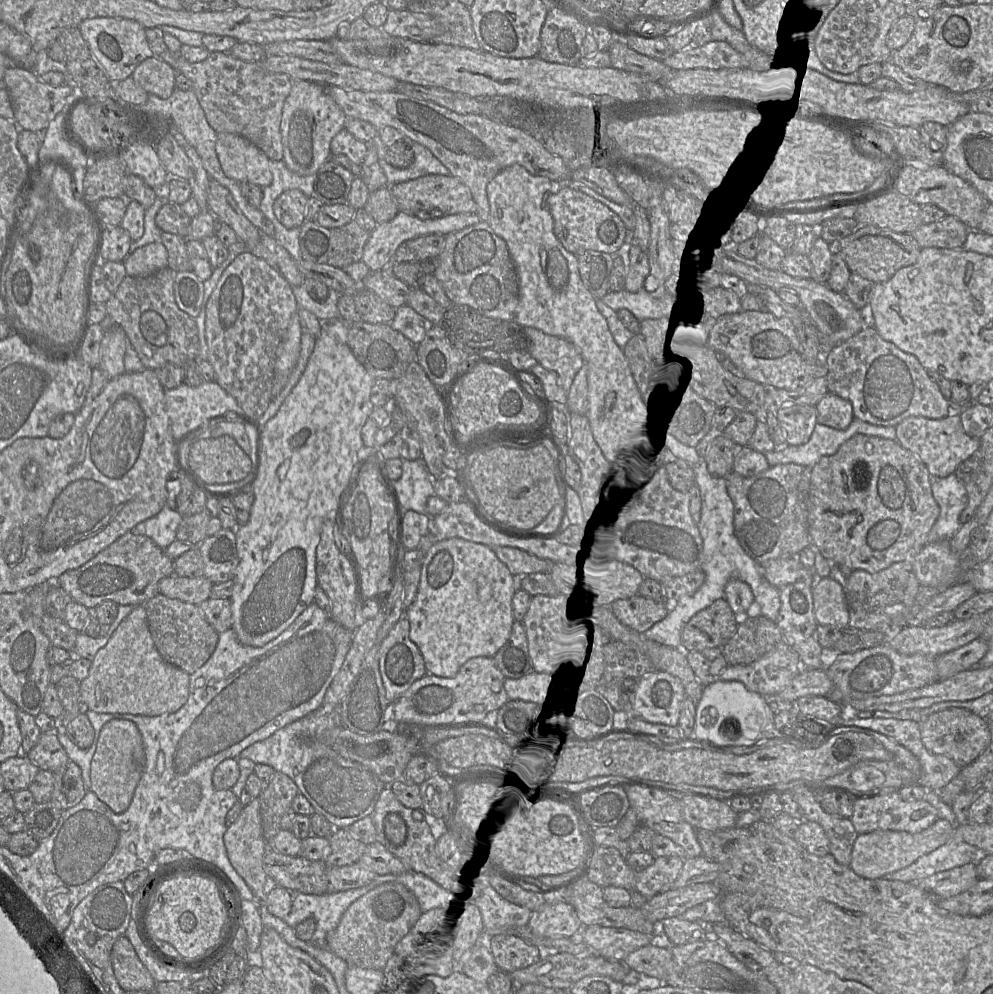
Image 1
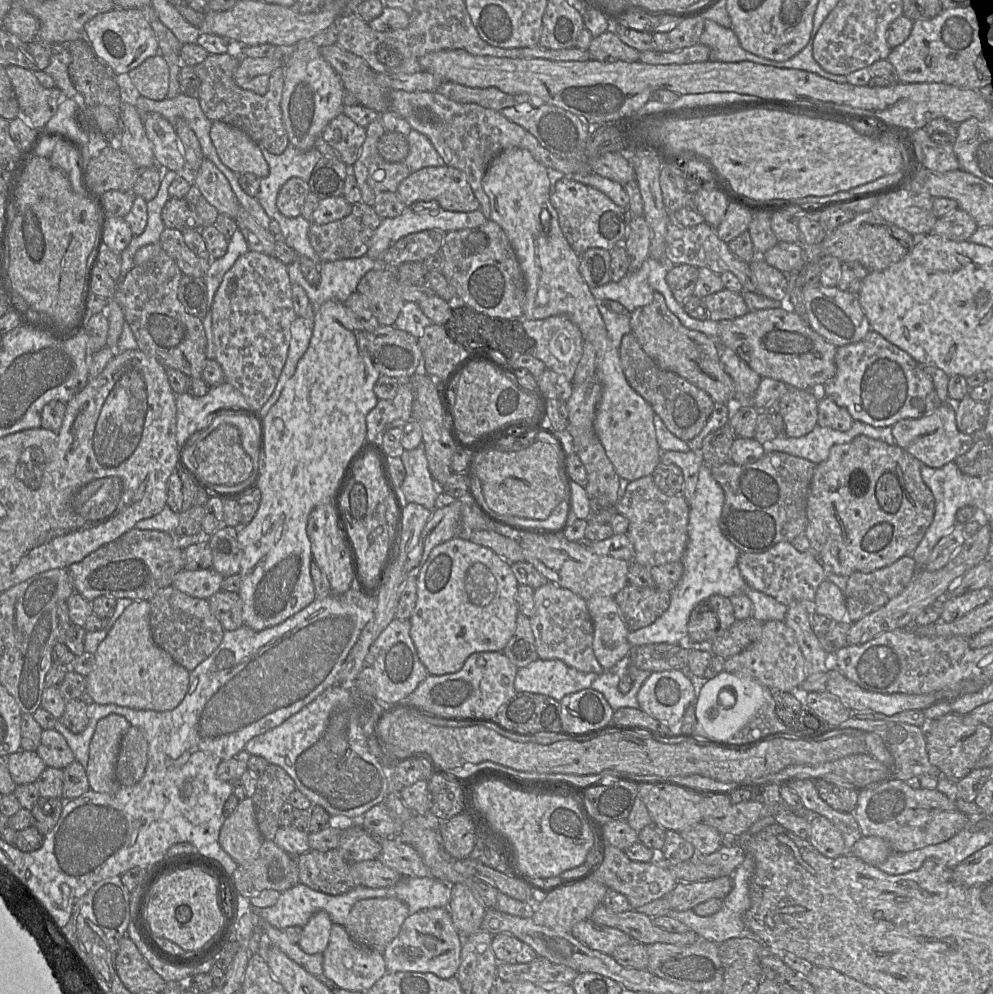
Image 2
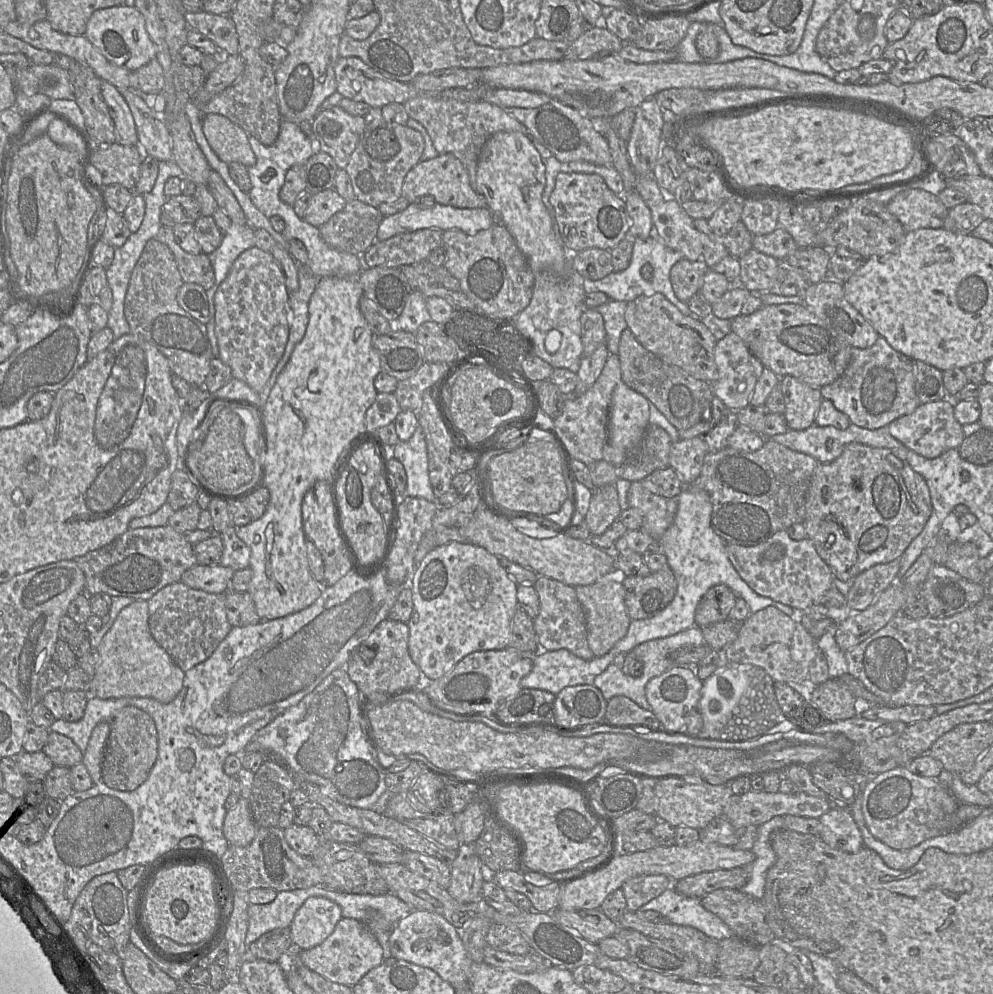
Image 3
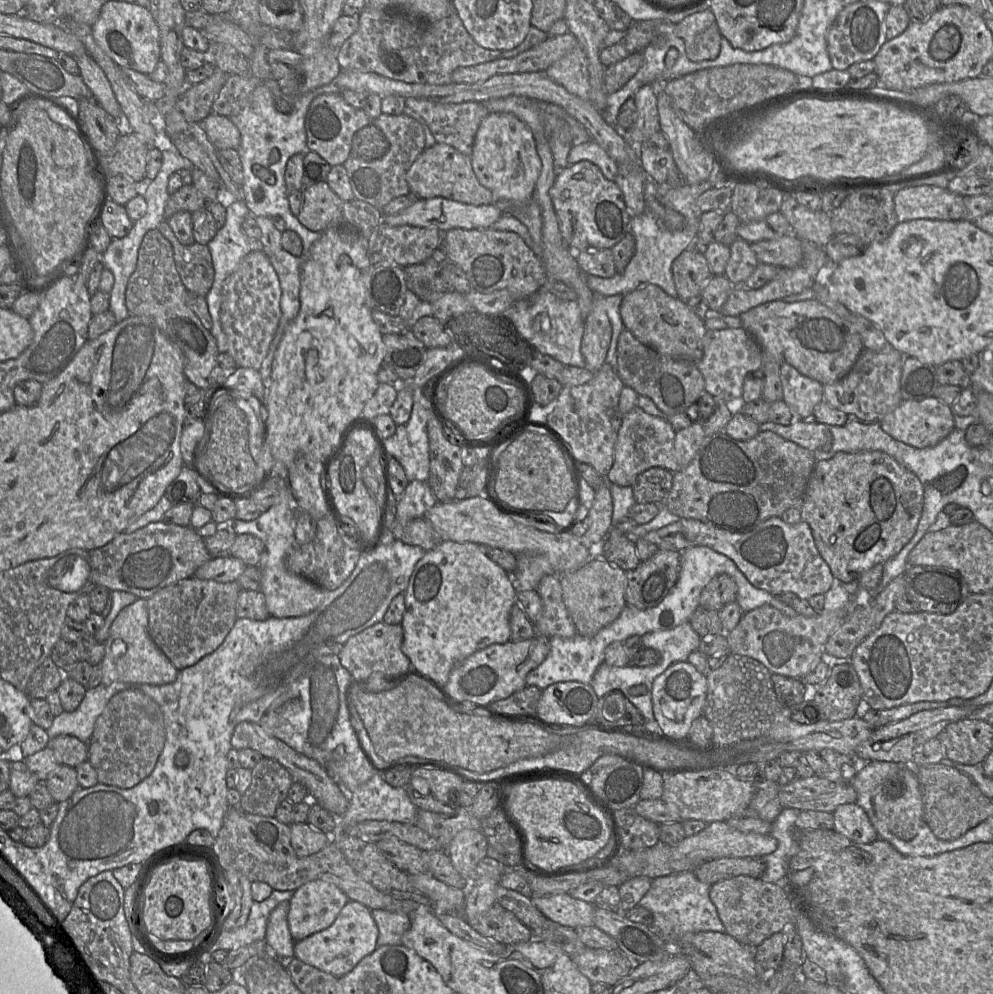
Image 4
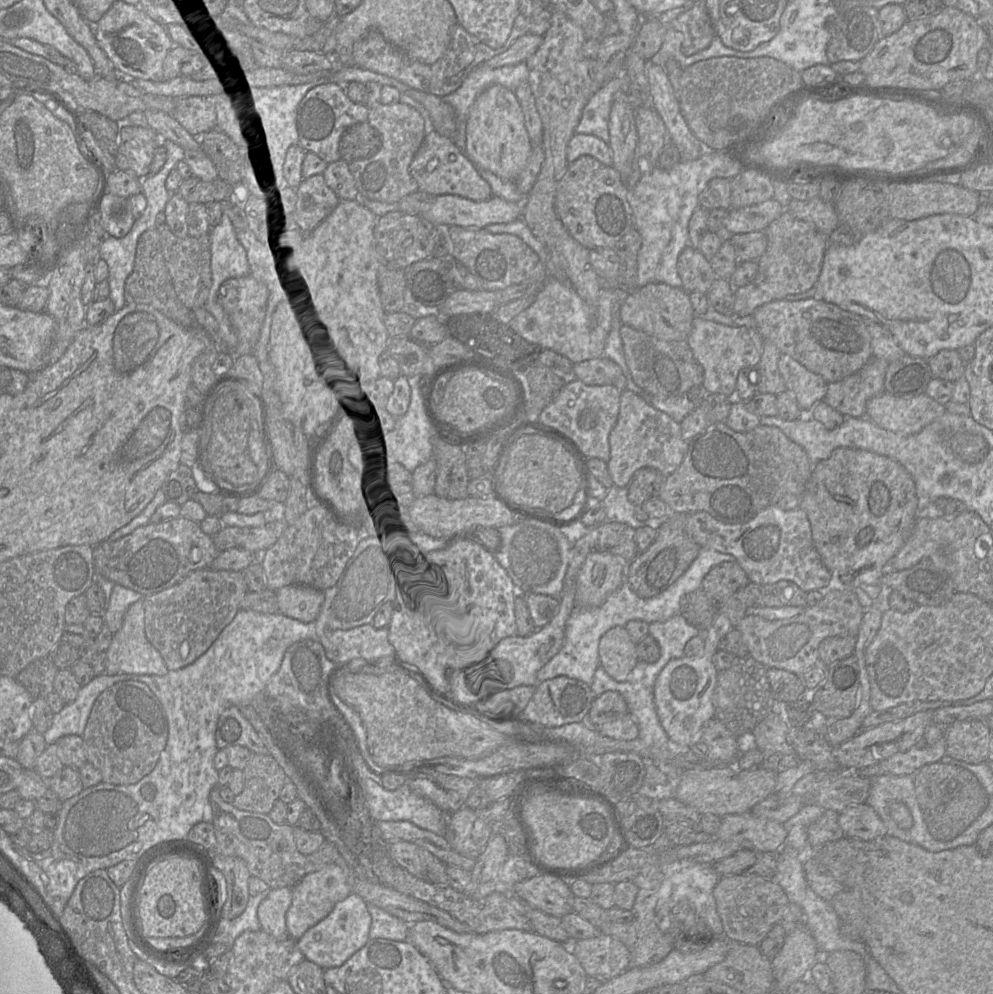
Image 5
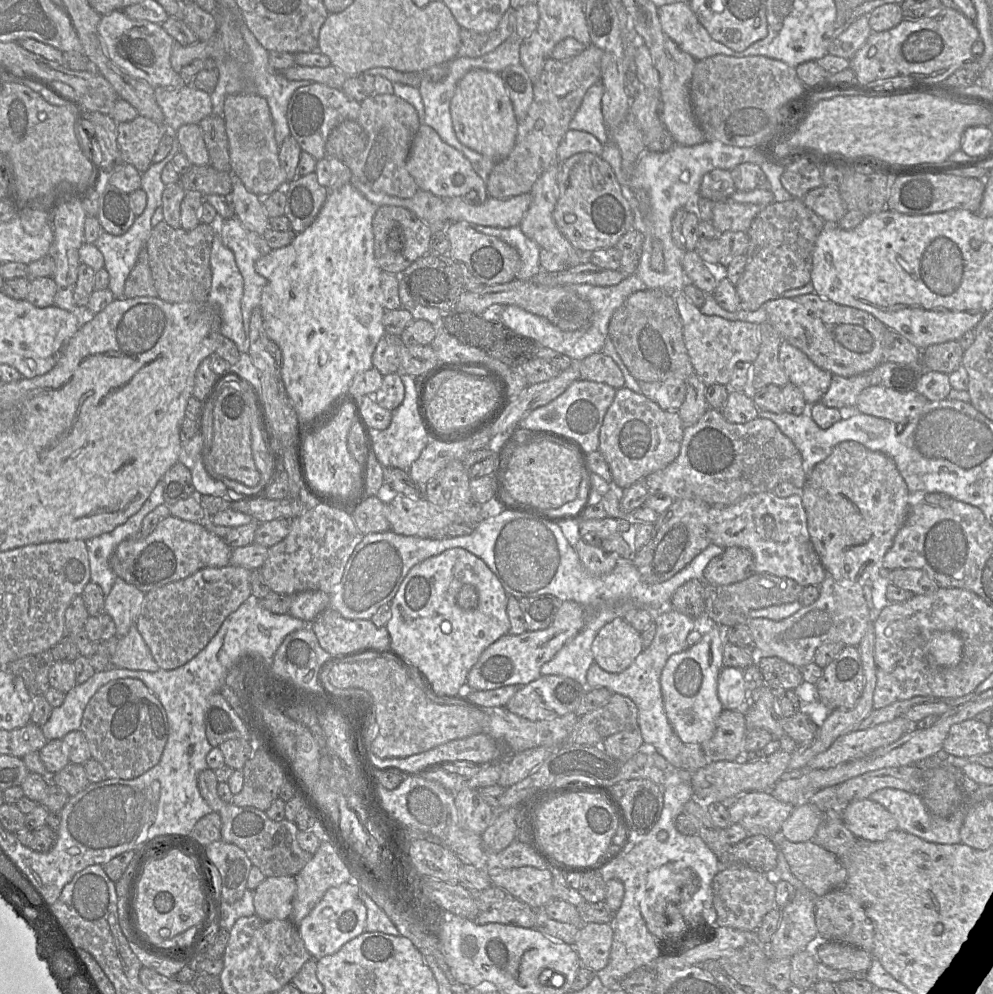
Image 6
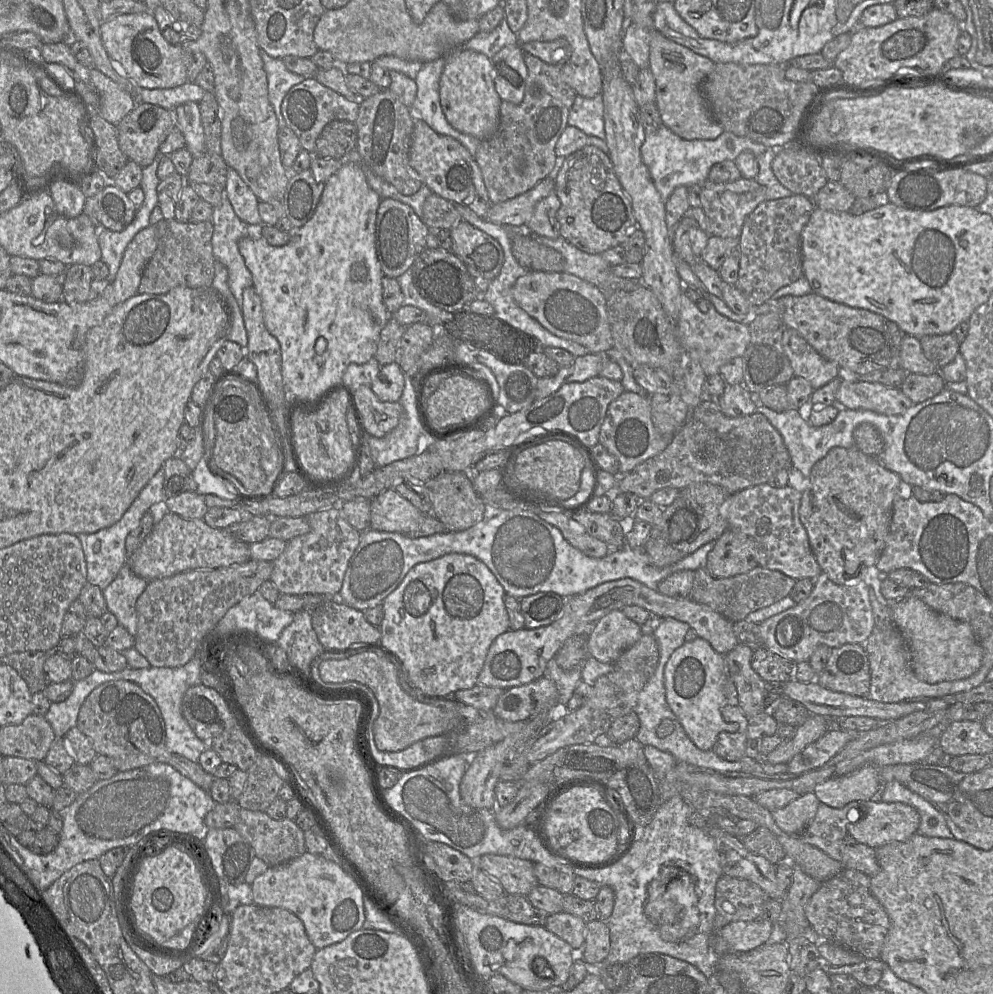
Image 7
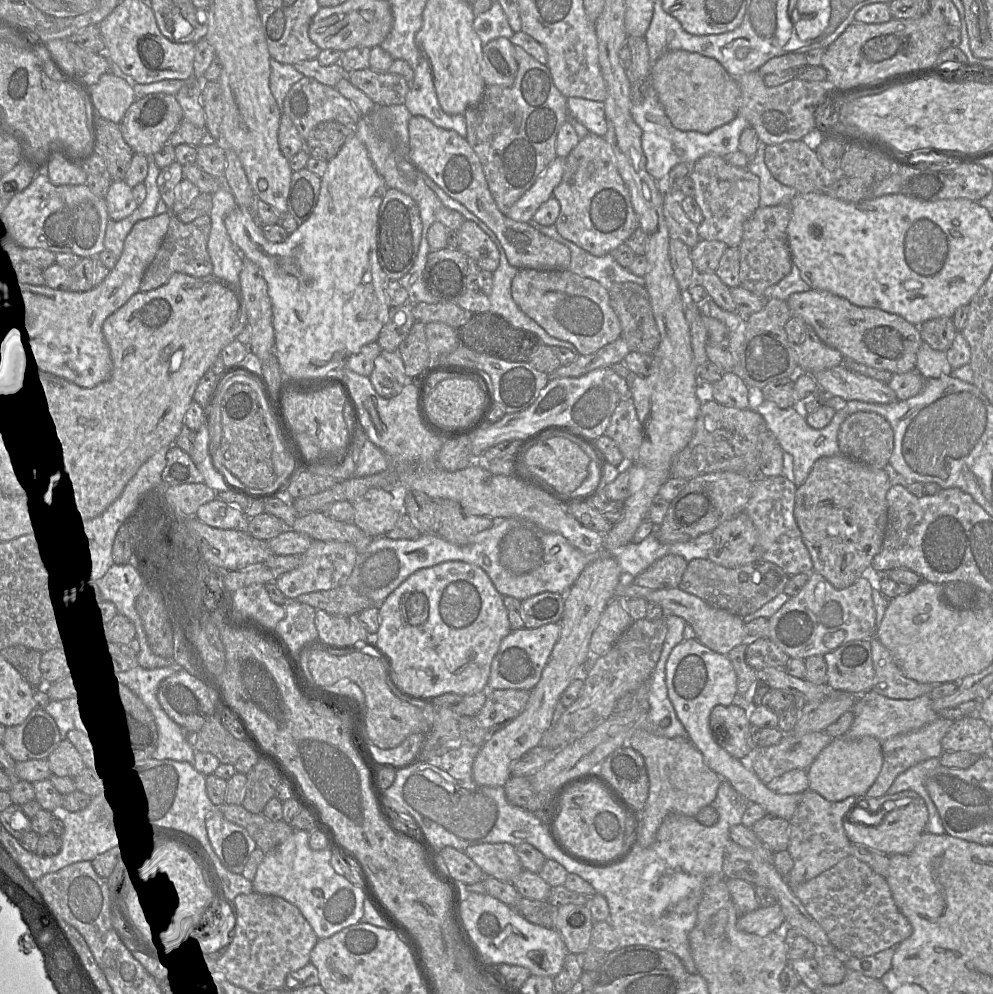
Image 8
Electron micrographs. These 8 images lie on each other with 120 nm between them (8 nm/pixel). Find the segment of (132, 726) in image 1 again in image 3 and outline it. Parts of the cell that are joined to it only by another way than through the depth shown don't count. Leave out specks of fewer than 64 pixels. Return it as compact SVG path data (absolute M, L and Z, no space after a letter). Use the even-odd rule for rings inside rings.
M109 721L98 723L92 731L88 746L83 754L82 763L87 768L94 783L101 781L102 761L109 734Z

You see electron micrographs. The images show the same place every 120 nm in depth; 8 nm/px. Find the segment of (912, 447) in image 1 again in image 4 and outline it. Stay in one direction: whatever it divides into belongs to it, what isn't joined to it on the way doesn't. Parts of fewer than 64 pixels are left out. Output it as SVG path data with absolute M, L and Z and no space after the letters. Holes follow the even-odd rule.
M934 396L920 401L903 400L892 412L886 414L879 424L883 431L894 439L916 448L933 447L955 429L951 407Z

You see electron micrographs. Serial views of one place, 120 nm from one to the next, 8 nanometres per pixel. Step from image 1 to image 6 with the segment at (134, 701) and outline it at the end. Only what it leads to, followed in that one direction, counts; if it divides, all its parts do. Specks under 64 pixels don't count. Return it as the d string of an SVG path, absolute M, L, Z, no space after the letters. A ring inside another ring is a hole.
M132 625L128 634L120 638L116 652L111 657L111 666L148 672L160 669L136 625Z

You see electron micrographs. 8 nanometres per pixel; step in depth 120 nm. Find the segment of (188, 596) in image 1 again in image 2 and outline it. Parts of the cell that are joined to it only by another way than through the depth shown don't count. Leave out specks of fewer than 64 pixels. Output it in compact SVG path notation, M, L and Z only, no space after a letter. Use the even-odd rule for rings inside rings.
M212 568L200 570L185 570L177 573L172 586L189 596L199 599L209 599L221 590L224 576Z

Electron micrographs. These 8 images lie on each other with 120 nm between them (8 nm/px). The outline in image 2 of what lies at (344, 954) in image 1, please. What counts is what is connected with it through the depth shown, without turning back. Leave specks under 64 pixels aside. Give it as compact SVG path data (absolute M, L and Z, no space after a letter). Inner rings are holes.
M367 898L353 905L343 926L356 943L383 952L409 915L407 904L397 898Z

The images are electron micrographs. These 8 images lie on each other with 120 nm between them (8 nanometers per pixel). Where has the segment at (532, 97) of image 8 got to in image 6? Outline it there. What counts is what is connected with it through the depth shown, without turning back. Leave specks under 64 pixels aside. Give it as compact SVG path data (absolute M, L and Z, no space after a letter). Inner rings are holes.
M590 44L582 53L569 59L555 60L548 58L538 81L533 83L533 100L527 115L518 121L515 145L509 155L496 161L486 181L489 197L508 199L530 192L538 177L552 164L559 163L557 149L566 134L568 123L578 110L586 91L601 79L601 61L603 51Z

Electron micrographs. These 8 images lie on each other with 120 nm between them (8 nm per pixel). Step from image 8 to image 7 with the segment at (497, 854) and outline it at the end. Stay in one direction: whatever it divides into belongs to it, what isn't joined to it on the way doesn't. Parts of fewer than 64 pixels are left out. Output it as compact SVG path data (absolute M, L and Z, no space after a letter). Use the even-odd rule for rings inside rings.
M485 854L476 862L491 878L499 882L508 894L527 896L537 885L534 863L522 858Z

